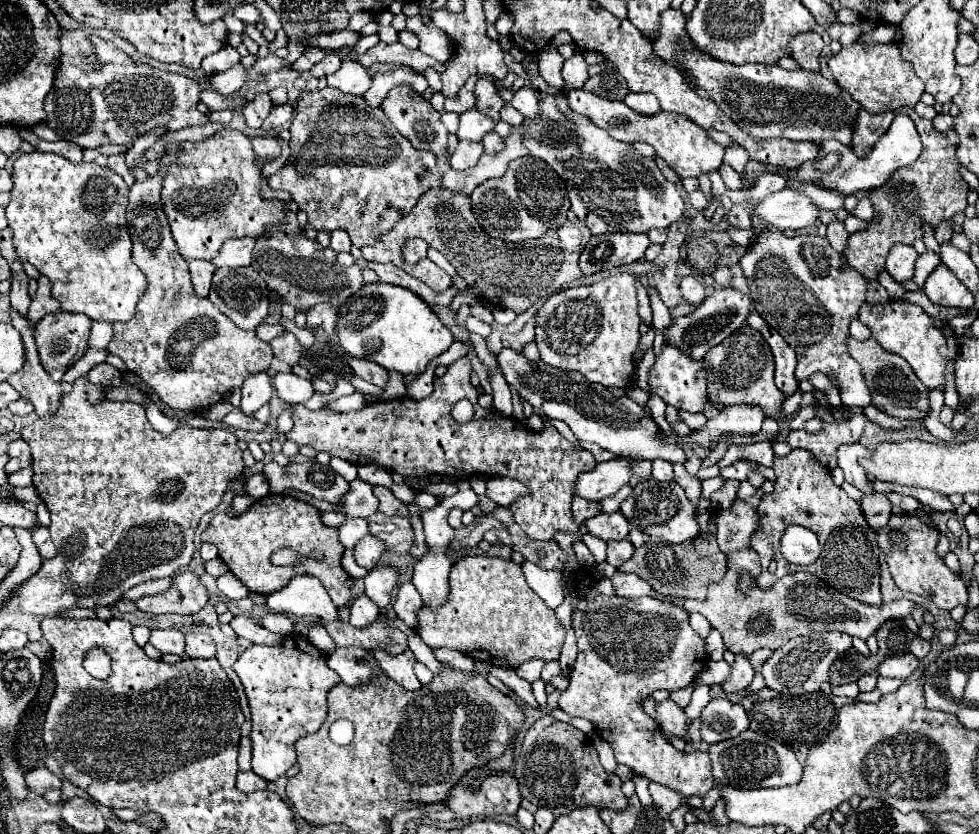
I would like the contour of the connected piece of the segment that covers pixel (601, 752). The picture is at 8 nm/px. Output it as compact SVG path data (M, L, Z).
M599 737L599 743L593 743L593 747L595 747L597 755L599 755L599 761L601 761L603 769L605 769L607 773L613 773L617 761L615 761L615 757L613 757L613 749L611 749L611 745Z

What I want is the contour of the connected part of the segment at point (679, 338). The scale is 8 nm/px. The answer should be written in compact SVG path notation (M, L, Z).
M723 287L713 291L699 307L693 315L675 319L667 329L665 329L665 339L671 341L673 345L679 345L679 349L685 349L687 355L695 357L695 359L703 359L705 353L719 345L723 339L727 339L733 331L741 329L741 325L747 321L749 313L755 309L755 301L751 299L751 295L741 293L739 289L733 287Z

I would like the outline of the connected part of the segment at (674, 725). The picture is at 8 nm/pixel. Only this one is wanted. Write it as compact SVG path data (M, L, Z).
M667 699L663 703L657 703L655 711L659 715L659 723L661 723L661 729L665 733L671 733L671 735L677 735L677 737L689 741L689 737L687 737L687 719L685 719L681 707L677 707L671 699Z

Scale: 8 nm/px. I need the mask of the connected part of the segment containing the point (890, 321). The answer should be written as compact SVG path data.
M887 301L887 303L863 303L859 321L865 323L873 339L889 353L903 357L921 379L921 383L929 389L945 389L945 365L953 359L955 353L955 339L949 325L941 319L931 319L919 305L909 301Z

